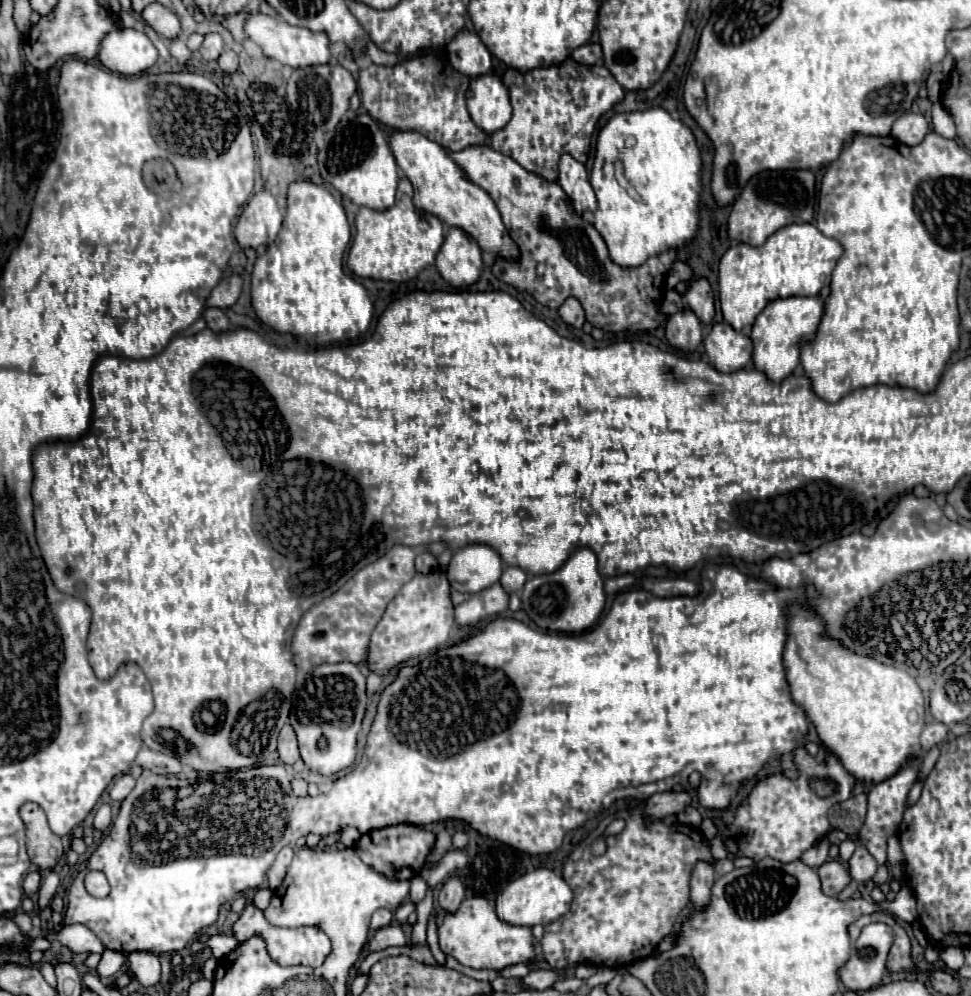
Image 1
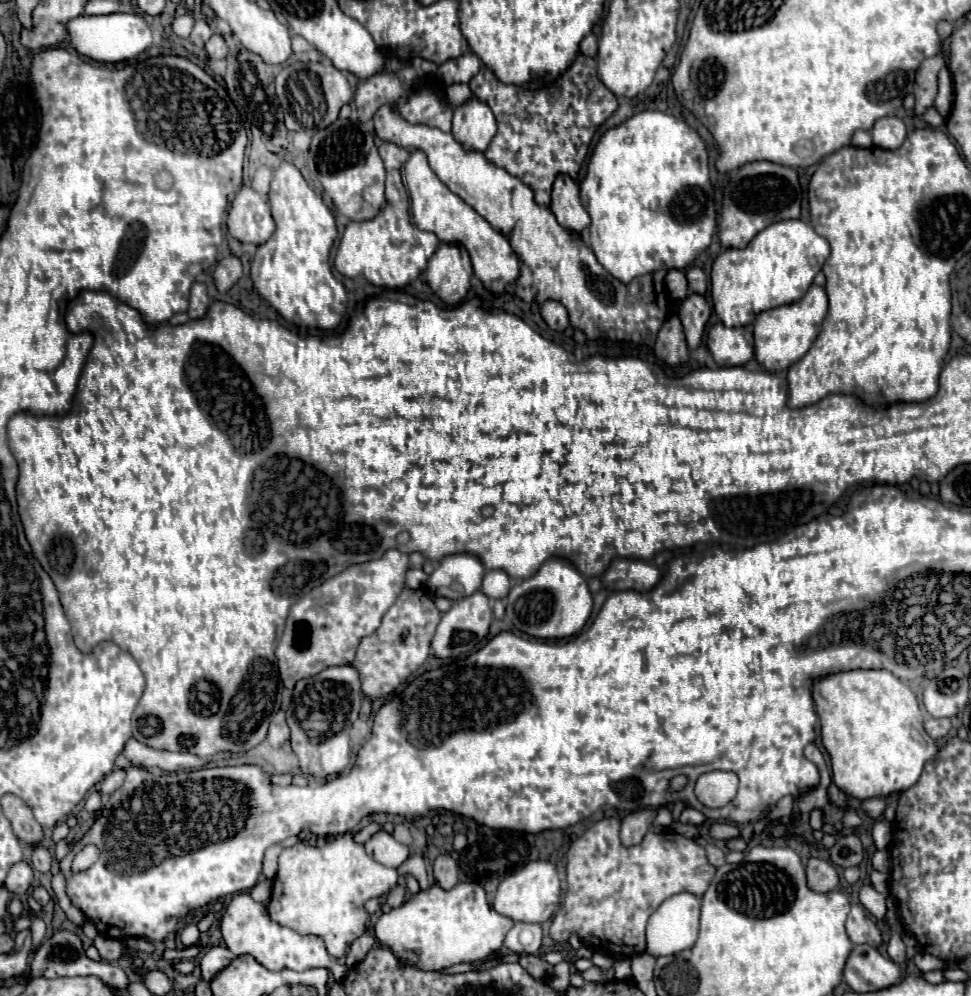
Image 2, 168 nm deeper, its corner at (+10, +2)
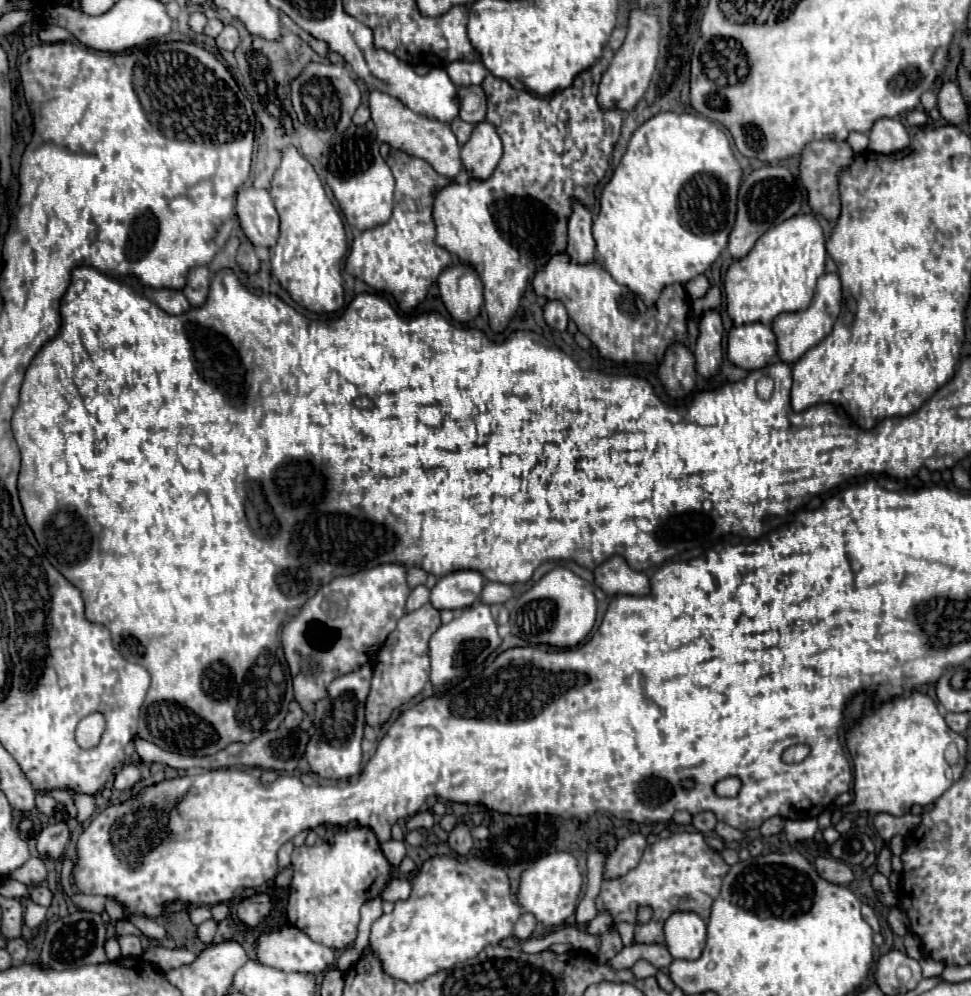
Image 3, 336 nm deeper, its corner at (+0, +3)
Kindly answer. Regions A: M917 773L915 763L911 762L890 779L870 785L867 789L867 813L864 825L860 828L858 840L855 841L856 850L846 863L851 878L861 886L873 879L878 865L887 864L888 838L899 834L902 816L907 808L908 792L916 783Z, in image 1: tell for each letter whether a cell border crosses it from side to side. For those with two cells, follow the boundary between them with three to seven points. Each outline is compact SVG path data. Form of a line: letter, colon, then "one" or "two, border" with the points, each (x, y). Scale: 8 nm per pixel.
A: two, border (856, 844), (861, 844), (879, 864)

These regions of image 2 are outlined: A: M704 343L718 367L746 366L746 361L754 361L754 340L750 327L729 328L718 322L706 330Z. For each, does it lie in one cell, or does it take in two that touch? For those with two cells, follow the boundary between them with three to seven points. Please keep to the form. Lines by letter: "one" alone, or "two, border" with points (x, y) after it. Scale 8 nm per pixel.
A: one

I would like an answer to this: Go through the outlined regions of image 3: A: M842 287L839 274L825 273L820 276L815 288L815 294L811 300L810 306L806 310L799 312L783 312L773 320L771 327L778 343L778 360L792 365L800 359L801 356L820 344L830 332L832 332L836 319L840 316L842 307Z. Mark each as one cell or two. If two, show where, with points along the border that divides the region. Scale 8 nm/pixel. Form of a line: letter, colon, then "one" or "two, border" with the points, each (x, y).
A: one

